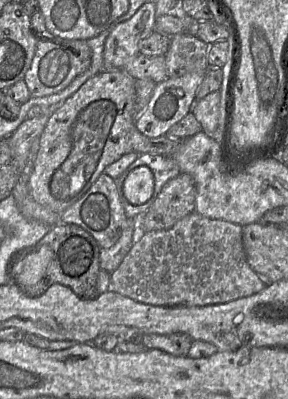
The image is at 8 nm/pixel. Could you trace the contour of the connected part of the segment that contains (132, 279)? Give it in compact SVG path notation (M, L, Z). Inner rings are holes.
M196 211L167 230L146 232L135 242L120 266L111 273L111 290L137 302L155 306L206 306L228 303L267 286L249 265L243 245L243 226L210 219Z

